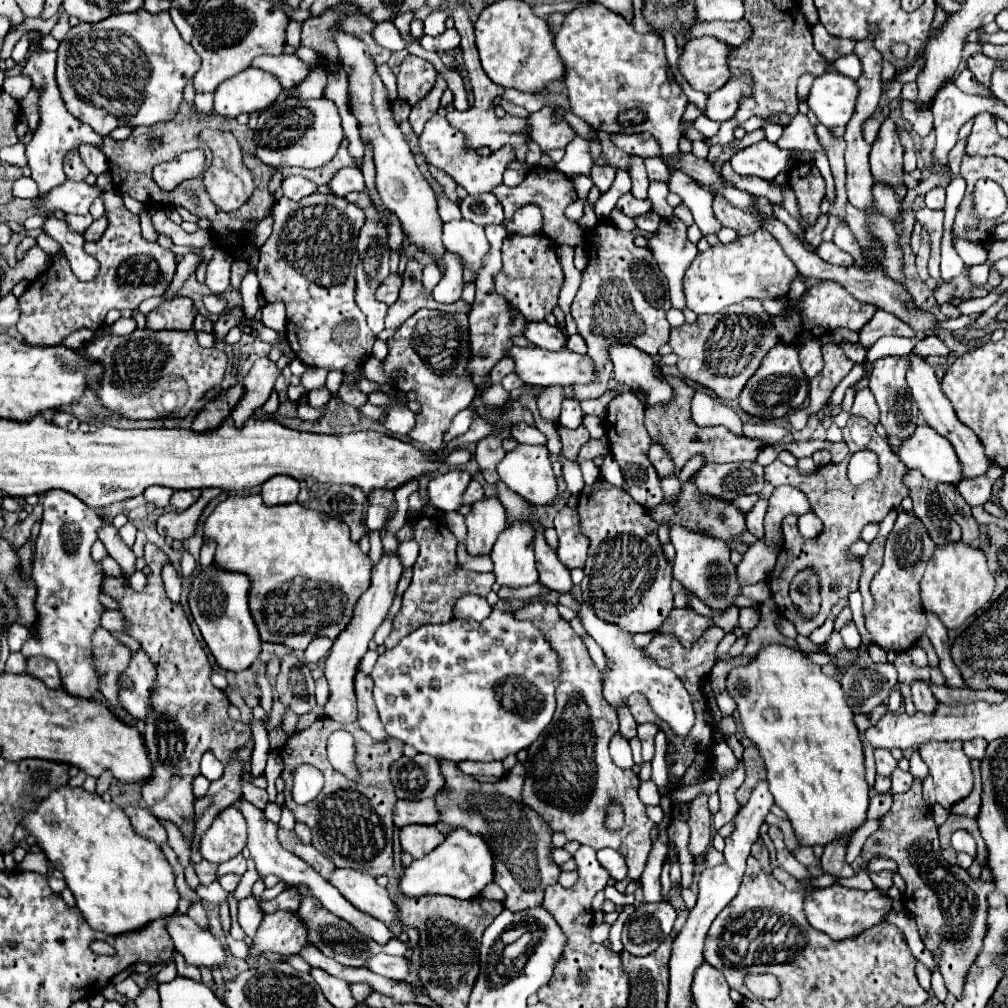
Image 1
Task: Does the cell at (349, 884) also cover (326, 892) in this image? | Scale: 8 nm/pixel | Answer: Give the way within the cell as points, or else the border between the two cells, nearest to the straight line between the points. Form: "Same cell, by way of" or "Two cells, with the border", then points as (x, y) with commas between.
Two cells, with the border (327, 879), (352, 905), (356, 906), (356, 909), (361, 909), (364, 913), (383, 921), (389, 928), (393, 929)

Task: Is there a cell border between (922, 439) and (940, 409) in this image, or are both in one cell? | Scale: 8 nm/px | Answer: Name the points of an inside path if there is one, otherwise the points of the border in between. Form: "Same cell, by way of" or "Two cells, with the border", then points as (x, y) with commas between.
Two cells, with the border (927, 424), (950, 441), (962, 464), (965, 476)

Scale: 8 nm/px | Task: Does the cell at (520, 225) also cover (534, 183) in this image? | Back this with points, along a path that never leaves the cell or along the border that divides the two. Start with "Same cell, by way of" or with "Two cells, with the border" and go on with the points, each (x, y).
Two cells, with the border (505, 220), (511, 220), (514, 213), (520, 207), (531, 204), (537, 205), (537, 208), (540, 208), (542, 212), (542, 232)

